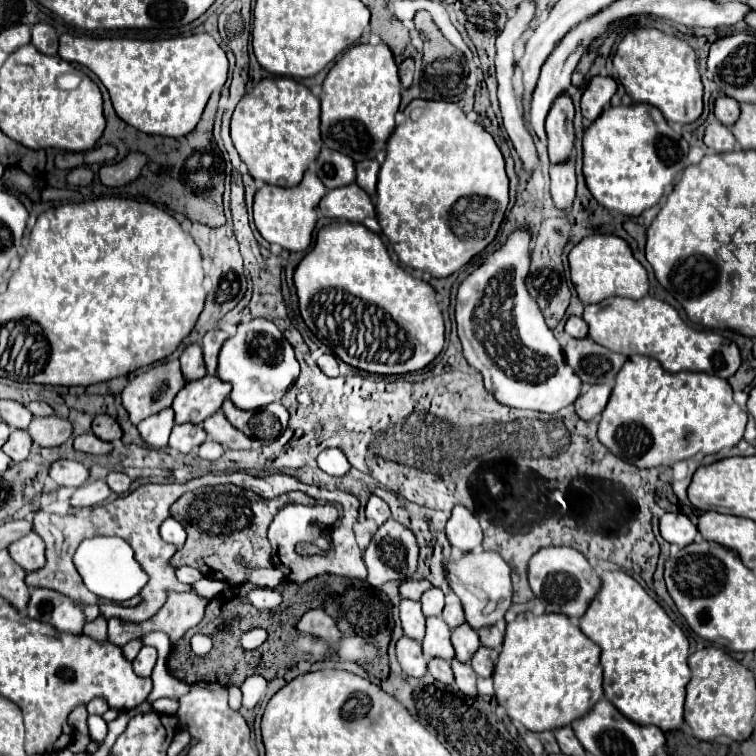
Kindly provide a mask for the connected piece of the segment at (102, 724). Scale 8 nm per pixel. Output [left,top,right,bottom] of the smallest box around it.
[88,717,106,741]

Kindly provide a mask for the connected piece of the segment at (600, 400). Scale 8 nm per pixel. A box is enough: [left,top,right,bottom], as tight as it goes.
[574,387,612,421]

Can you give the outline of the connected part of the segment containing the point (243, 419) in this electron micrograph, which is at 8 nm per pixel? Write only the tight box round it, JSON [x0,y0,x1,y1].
[222,399,254,437]

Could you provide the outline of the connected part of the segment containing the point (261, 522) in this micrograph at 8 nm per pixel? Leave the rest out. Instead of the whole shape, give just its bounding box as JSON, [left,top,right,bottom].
[170,485,318,579]

